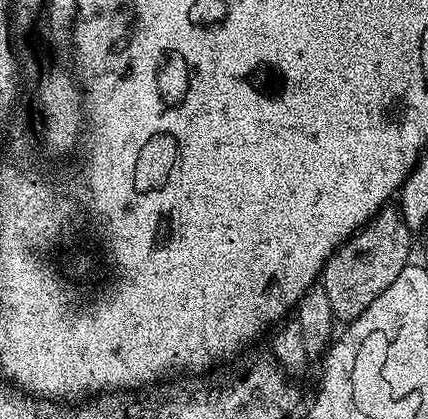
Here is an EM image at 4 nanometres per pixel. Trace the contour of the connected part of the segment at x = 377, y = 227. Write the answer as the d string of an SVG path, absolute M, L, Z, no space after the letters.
M384 206L364 228L350 236L327 259L321 273L321 287L336 321L355 320L369 310L377 294L385 294L385 290L389 290L393 278L397 278L397 274L401 274L401 270L412 259L411 236L412 229L407 227L398 207Z

